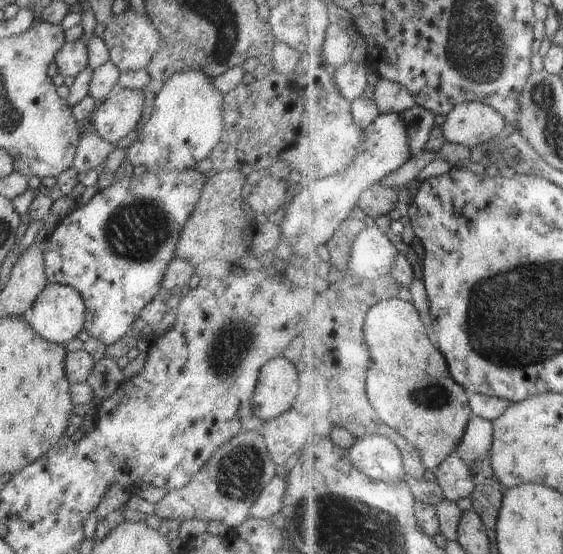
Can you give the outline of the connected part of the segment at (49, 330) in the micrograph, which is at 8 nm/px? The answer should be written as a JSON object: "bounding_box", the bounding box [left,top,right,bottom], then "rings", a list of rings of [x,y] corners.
{"bounding_box":[27,284,85,345],"rings":[[[47,284],[36,298],[32,310],[27,317],[27,324],[44,340],[55,344],[64,345],[76,339],[85,328],[85,305],[74,288],[62,284]]]}

